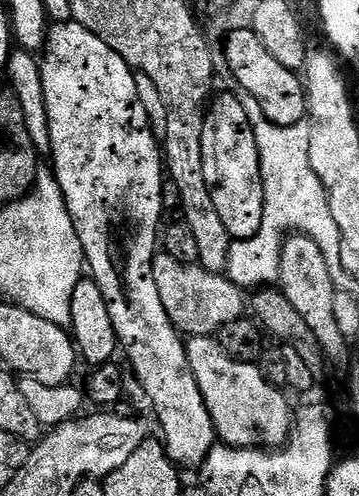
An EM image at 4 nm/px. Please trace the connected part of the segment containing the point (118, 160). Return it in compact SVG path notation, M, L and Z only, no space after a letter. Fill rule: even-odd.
M74 20L54 23L48 29L47 45L41 51L41 65L51 133L49 161L65 196L73 228L77 228L86 269L95 279L97 288L101 288L101 296L105 296L109 320L113 320L122 353L127 353L131 370L155 409L155 418L163 429L161 441L167 447L168 458L184 471L194 466L195 469L202 467L207 451L214 450L217 445L217 435L187 359L184 335L169 320L169 312L165 312L165 304L161 304L161 295L157 293L157 284L153 280L153 260L161 238L159 218L164 217L165 158L161 153L160 139L149 129L141 96L137 96L136 71L124 58L117 56L105 40L93 36L89 28Z

